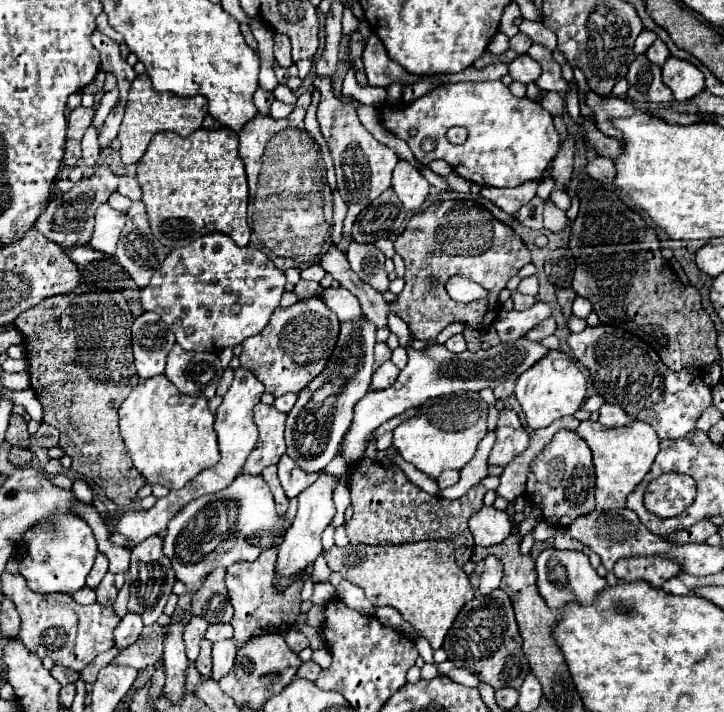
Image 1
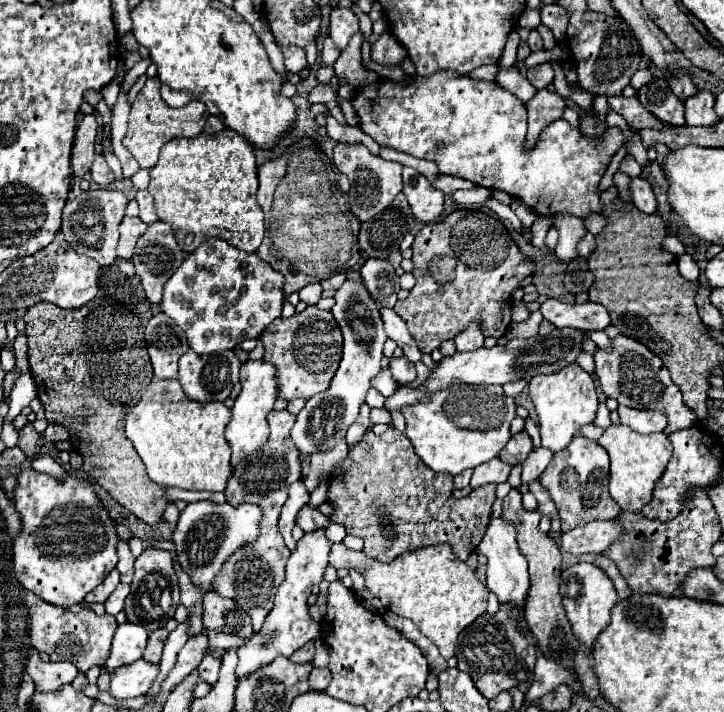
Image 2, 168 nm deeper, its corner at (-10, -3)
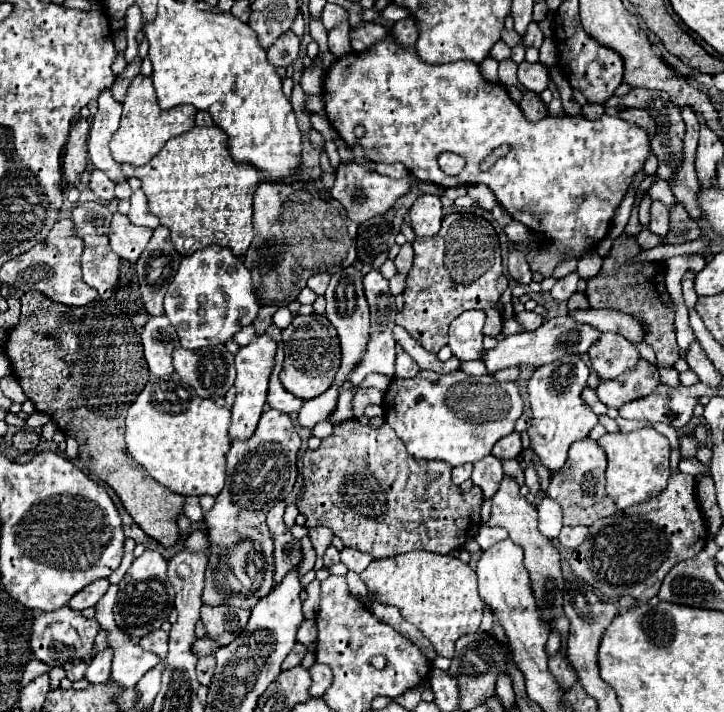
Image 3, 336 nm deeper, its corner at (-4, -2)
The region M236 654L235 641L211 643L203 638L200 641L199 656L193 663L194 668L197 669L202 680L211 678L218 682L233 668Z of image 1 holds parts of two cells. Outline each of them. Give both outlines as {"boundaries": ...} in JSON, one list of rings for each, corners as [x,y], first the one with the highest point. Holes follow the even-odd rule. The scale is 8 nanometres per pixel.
{"boundaries":[[[[203,638],[200,641],[200,652],[196,661],[194,661],[194,668],[197,669],[202,680],[211,678],[212,673],[212,662],[210,661],[212,653],[212,643]]],[[[224,640],[212,643],[212,653],[210,657],[210,661],[212,662],[211,679],[218,682],[227,676],[233,668],[236,654],[237,648],[235,647],[235,641]]]]}

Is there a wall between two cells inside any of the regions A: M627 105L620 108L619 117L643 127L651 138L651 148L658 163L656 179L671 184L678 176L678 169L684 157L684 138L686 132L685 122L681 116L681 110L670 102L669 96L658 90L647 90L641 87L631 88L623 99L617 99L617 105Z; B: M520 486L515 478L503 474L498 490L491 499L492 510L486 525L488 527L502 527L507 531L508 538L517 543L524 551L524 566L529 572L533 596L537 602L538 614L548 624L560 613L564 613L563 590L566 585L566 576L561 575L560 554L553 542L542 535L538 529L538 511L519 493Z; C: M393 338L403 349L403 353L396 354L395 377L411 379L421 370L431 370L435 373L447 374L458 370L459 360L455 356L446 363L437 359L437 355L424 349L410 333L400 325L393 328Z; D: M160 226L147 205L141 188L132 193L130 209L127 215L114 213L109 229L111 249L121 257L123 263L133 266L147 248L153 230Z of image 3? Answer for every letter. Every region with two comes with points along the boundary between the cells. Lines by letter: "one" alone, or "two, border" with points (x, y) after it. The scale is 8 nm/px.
A: two, border (627, 107), (641, 108), (652, 119), (656, 129), (652, 138)
B: one
C: two, border (404, 352), (413, 360), (421, 369)
D: two, border (127, 215), (128, 220), (132, 224), (146, 226), (152, 230)

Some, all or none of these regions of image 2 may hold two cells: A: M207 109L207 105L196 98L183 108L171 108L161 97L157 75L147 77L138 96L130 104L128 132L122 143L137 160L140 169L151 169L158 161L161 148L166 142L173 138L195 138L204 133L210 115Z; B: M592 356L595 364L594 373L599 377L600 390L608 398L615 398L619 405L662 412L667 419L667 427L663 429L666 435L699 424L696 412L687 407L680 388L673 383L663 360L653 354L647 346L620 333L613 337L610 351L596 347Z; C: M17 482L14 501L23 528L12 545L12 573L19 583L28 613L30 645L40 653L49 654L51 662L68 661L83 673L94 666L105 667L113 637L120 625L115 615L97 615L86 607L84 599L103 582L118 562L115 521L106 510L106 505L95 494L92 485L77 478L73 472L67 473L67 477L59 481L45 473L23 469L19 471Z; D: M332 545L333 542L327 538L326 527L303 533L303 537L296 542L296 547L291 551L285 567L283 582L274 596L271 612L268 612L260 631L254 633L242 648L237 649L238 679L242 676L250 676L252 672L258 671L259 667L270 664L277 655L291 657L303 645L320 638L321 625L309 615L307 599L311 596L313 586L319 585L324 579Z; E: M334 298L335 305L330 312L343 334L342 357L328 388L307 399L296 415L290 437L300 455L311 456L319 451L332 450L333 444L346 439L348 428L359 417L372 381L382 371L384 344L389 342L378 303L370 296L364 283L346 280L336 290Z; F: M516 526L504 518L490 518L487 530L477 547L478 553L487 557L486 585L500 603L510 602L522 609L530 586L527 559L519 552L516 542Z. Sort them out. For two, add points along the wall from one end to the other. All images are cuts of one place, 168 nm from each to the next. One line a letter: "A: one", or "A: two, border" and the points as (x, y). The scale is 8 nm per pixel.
A: one
B: one
C: two, border (20, 586), (32, 591), (51, 604), (62, 607), (72, 606), (79, 602), (83, 604)
D: one
E: one
F: one

